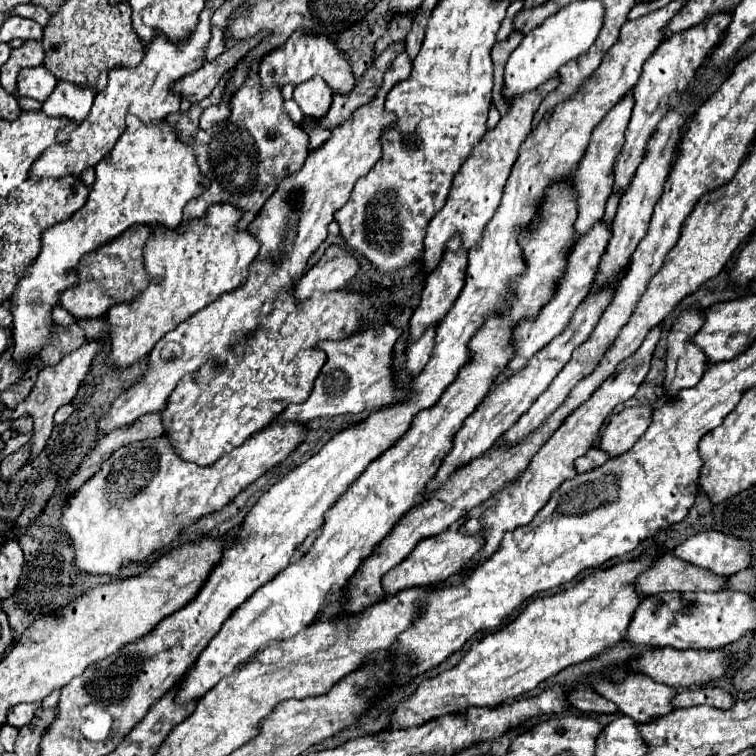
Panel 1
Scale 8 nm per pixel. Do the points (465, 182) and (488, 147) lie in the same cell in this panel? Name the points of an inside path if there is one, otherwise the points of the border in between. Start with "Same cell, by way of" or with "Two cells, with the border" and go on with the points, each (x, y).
Same cell, by way of (476, 162)

